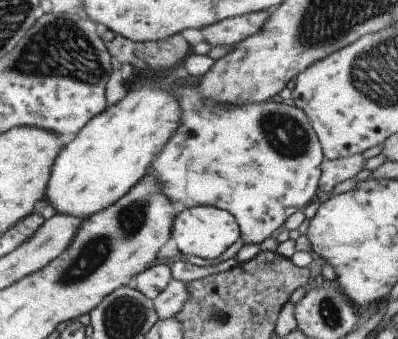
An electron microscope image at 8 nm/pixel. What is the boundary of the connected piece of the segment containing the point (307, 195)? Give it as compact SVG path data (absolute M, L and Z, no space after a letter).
M182 83L179 86L175 86L173 92L177 94L177 102L181 102L181 110L184 111L184 121L181 122L181 128L177 130L177 134L173 134L173 140L169 142L167 148L163 149L163 152L153 162L153 166L149 168L149 174L157 176L157 180L164 187L167 198L171 198L177 204L183 202L187 209L207 205L229 210L231 214L236 215L237 222L240 223L244 244L257 244L258 246L261 242L265 242L267 238L273 236L291 218L291 214L295 214L299 210L303 211L305 206L310 204L311 200L315 198L317 190L320 189L321 176L324 173L323 164L326 156L324 155L324 147L315 128L313 128L311 120L309 120L308 114L301 107L297 107L292 102L281 101L279 103L273 102L273 100L257 104L231 104L231 106L229 104L221 104L221 102L217 104L213 100L202 98L198 87L187 86L187 84Z

